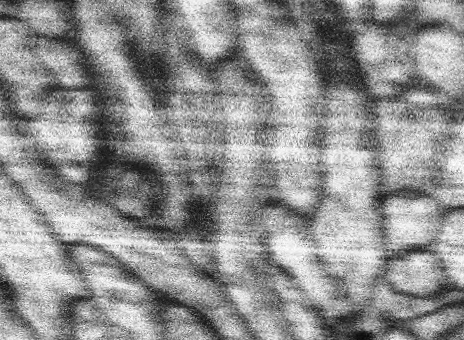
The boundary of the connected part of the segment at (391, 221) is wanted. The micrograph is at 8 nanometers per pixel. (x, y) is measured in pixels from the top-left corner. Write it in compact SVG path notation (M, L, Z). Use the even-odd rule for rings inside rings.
M394 192L382 200L382 224L386 224L386 240L410 244L410 248L426 248L434 236L434 224L442 217L444 208L434 208L430 200L414 196L414 192Z

